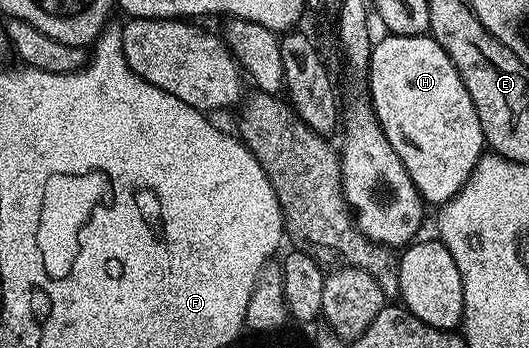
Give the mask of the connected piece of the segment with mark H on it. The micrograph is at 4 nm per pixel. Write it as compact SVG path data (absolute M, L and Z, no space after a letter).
M383 35L371 46L370 73L369 100L385 139L389 139L401 163L405 163L405 171L409 171L409 179L413 179L413 187L417 187L424 202L428 206L442 207L457 195L457 191L461 191L461 187L465 187L469 175L485 153L481 119L477 119L477 107L473 107L469 91L465 91L457 67L453 67L449 55L445 55L442 47L429 35Z

